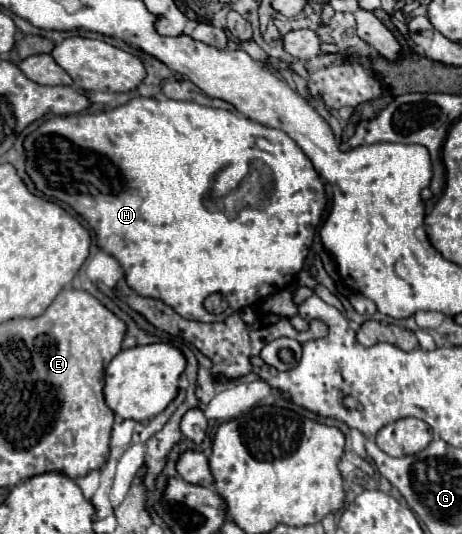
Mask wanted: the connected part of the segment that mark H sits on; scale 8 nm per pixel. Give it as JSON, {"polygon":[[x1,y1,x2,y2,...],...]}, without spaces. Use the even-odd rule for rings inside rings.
{"polygon":[[134,97,126,105,120,105,116,109,104,111,104,113,54,117,54,119,44,121,38,129,34,129,32,133,26,135,24,151,26,151,26,173,32,179,34,187,40,193,54,197,58,201,64,201,74,209,75,214,87,223,91,231,94,231,98,247,104,253,114,255,114,259,122,265,126,283,136,293,140,293,144,297,160,299,166,305,170,305,180,317,194,319,194,321,206,321,206,323,224,321,228,315,232,315,248,305,254,305,256,301,276,293,278,289,288,287,294,281,294,277,298,275,298,271,304,267,304,261,306,261,306,255,308,255,308,249,310,249,310,243,312,243,312,237,316,231,316,223,320,223,320,217,326,207,324,183,322,183,320,175,316,173,316,169,312,167,312,163,304,155,304,151,284,131,264,127,264,125,254,123,246,117,238,117,230,111,204,107,204,105,190,103,190,101,174,101,174,99,156,101,150,97],[252,161,260,161,260,165,268,165,268,169,272,169,272,197,268,197,268,205,260,205,260,209,240,209,240,213,236,213,236,217,228,217,228,213,220,213,220,209,210,211,208,205,204,205,206,199,224,197,224,193,228,193,228,181,244,181,244,177,248,177,248,165,252,165],[212,293,222,293,230,303,230,307,220,315,212,315,204,309,204,299]]}

